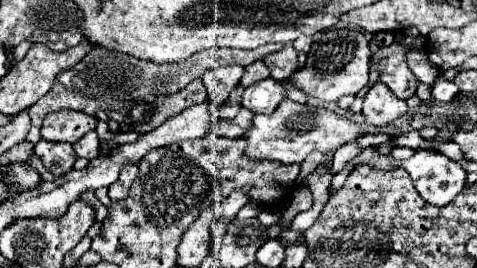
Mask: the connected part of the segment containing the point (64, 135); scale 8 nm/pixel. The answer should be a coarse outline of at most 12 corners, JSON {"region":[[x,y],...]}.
{"region":[[76,110],[44,118],[42,138],[76,142],[94,130],[98,120]]}

